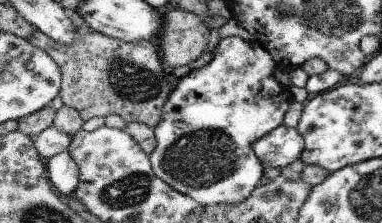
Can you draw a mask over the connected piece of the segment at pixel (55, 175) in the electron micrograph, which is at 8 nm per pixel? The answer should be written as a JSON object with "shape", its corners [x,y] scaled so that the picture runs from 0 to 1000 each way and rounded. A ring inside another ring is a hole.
{"shape":[[[175,682],[131,704],[120,722],[118,758],[123,803],[147,857],[178,883],[191,874],[204,834],[207,762]]]}

